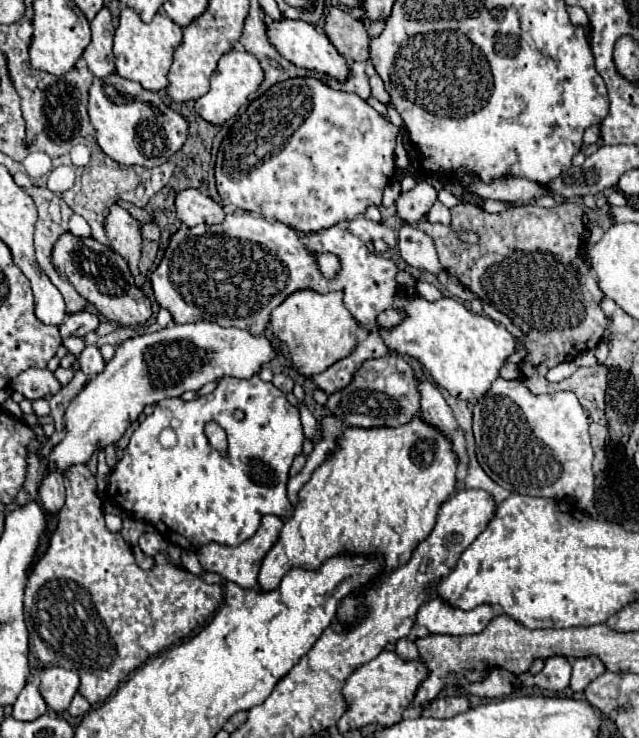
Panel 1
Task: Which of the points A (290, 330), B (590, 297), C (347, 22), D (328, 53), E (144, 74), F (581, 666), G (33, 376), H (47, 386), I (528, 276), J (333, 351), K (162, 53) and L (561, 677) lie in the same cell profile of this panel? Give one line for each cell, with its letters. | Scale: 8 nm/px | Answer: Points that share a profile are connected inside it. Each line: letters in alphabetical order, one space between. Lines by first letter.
A J
B I
C
D
E K
F
G H
L

